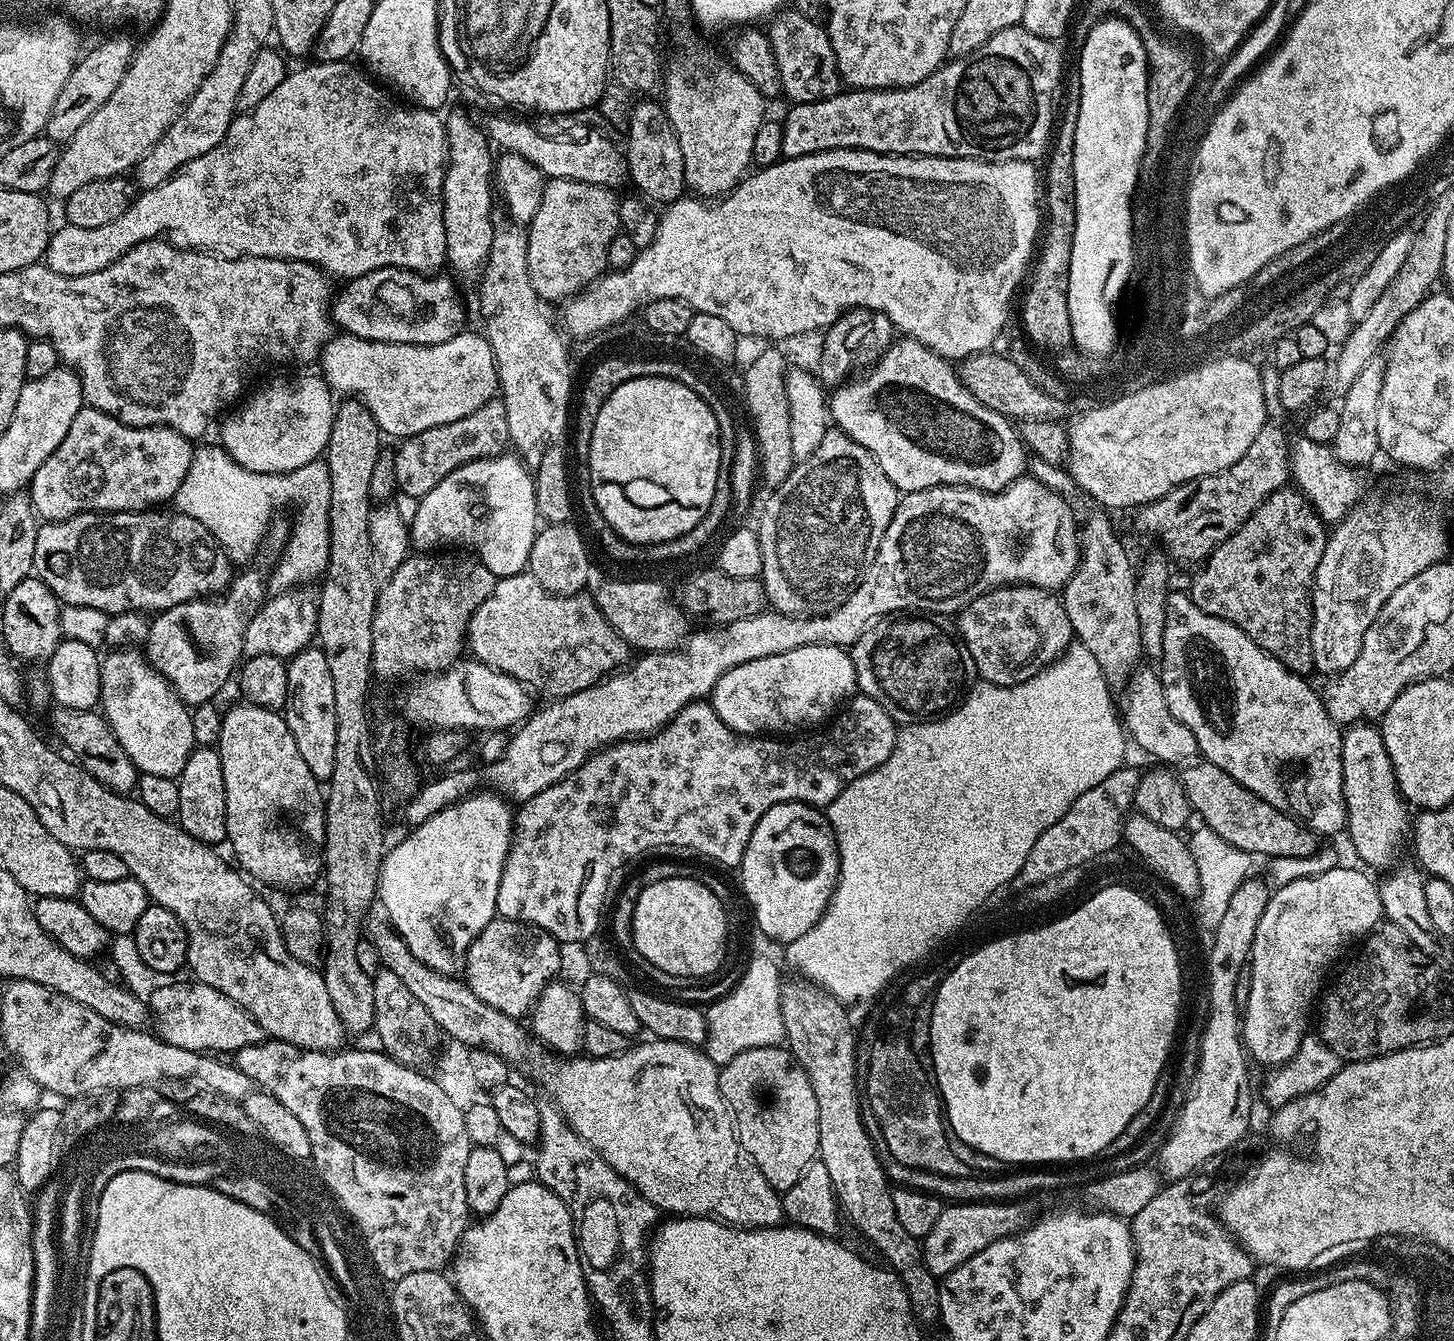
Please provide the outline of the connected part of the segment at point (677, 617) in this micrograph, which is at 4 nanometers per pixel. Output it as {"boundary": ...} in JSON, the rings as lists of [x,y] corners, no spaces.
{"boundary":[[[608,580],[597,592],[594,592],[596,605],[602,610],[606,622],[614,626],[614,630],[633,649],[645,652],[671,652],[674,648],[679,648],[689,635],[689,617],[675,599],[668,600],[664,593],[664,588],[660,584],[655,584],[652,580]]]}

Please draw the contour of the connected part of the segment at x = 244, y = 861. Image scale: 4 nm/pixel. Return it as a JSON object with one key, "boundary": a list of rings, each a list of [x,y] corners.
{"boundary":[[[239,703],[223,713],[218,745],[222,758],[222,782],[226,782],[227,843],[232,844],[235,863],[253,881],[261,880],[272,888],[304,888],[318,880],[322,872],[326,796],[321,781],[310,774],[310,766],[306,766],[302,754],[298,754],[294,734],[290,734],[279,711],[257,704]]]}

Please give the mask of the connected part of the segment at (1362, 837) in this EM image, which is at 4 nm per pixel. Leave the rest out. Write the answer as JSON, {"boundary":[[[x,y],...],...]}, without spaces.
{"boundary":[[[1368,722],[1345,727],[1342,735],[1342,790],[1348,815],[1346,836],[1352,839],[1361,865],[1369,864],[1364,865],[1369,869],[1391,869],[1397,863],[1400,847],[1409,843],[1414,820],[1411,815],[1408,817],[1409,805],[1396,785],[1394,766],[1390,754],[1386,754],[1386,742],[1382,742],[1379,727]]]}

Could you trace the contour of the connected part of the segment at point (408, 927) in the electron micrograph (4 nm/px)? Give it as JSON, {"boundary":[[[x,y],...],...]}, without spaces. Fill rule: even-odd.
{"boundary":[[[480,790],[434,814],[434,818],[415,825],[405,840],[385,851],[376,887],[378,904],[384,907],[383,915],[413,954],[424,958],[431,948],[444,947],[463,954],[480,931],[497,919],[498,882],[502,882],[504,863],[512,849],[513,827],[513,805],[495,791]]]}

